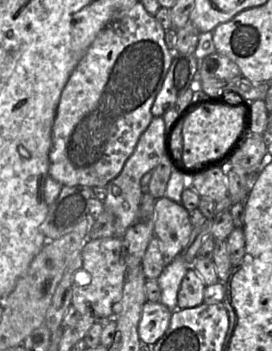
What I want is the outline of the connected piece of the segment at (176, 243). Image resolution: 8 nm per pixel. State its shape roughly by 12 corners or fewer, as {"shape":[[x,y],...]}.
{"shape":[[156,199],[154,236],[165,266],[182,253],[192,229],[189,211]]}

